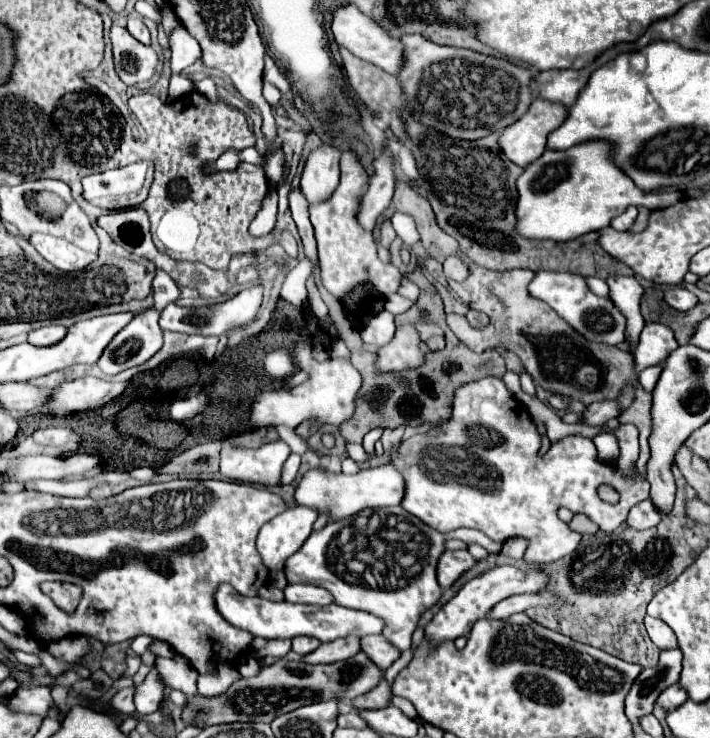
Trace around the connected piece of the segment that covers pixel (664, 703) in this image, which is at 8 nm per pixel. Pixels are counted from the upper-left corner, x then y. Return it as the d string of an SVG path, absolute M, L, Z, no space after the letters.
M673 685L669 689L665 689L659 697L657 697L657 705L663 707L665 711L673 711L679 705L683 705L687 701L687 693L681 689L681 685Z

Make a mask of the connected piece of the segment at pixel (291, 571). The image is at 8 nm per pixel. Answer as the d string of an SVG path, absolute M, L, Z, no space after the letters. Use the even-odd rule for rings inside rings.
M403 507L373 509L373 515L369 511L363 511L347 519L341 519L337 523L329 523L319 533L311 533L305 545L293 557L287 559L285 575L289 583L311 583L311 585L319 585L327 589L335 597L337 605L359 609L359 611L375 611L375 615L385 621L383 635L395 647L405 651L411 645L411 635L417 629L421 613L431 609L441 599L443 589L437 583L435 565L439 561L439 555L443 555L445 551L447 539L455 539L455 535L439 533L427 527L423 521L415 519L411 513L403 511ZM369 549L373 549L373 557L367 553Z

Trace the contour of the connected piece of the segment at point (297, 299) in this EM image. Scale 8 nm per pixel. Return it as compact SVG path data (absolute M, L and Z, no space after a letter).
M302 259L287 275L282 284L280 297L290 301L297 307L308 303L306 290L306 280L313 271L313 263L307 259Z

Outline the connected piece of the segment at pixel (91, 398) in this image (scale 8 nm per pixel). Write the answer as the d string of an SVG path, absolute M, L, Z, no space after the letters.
M81 377L69 383L63 383L51 393L49 409L69 409L69 411L81 411L81 409L97 409L105 403L117 399L129 383L117 383L97 377Z

